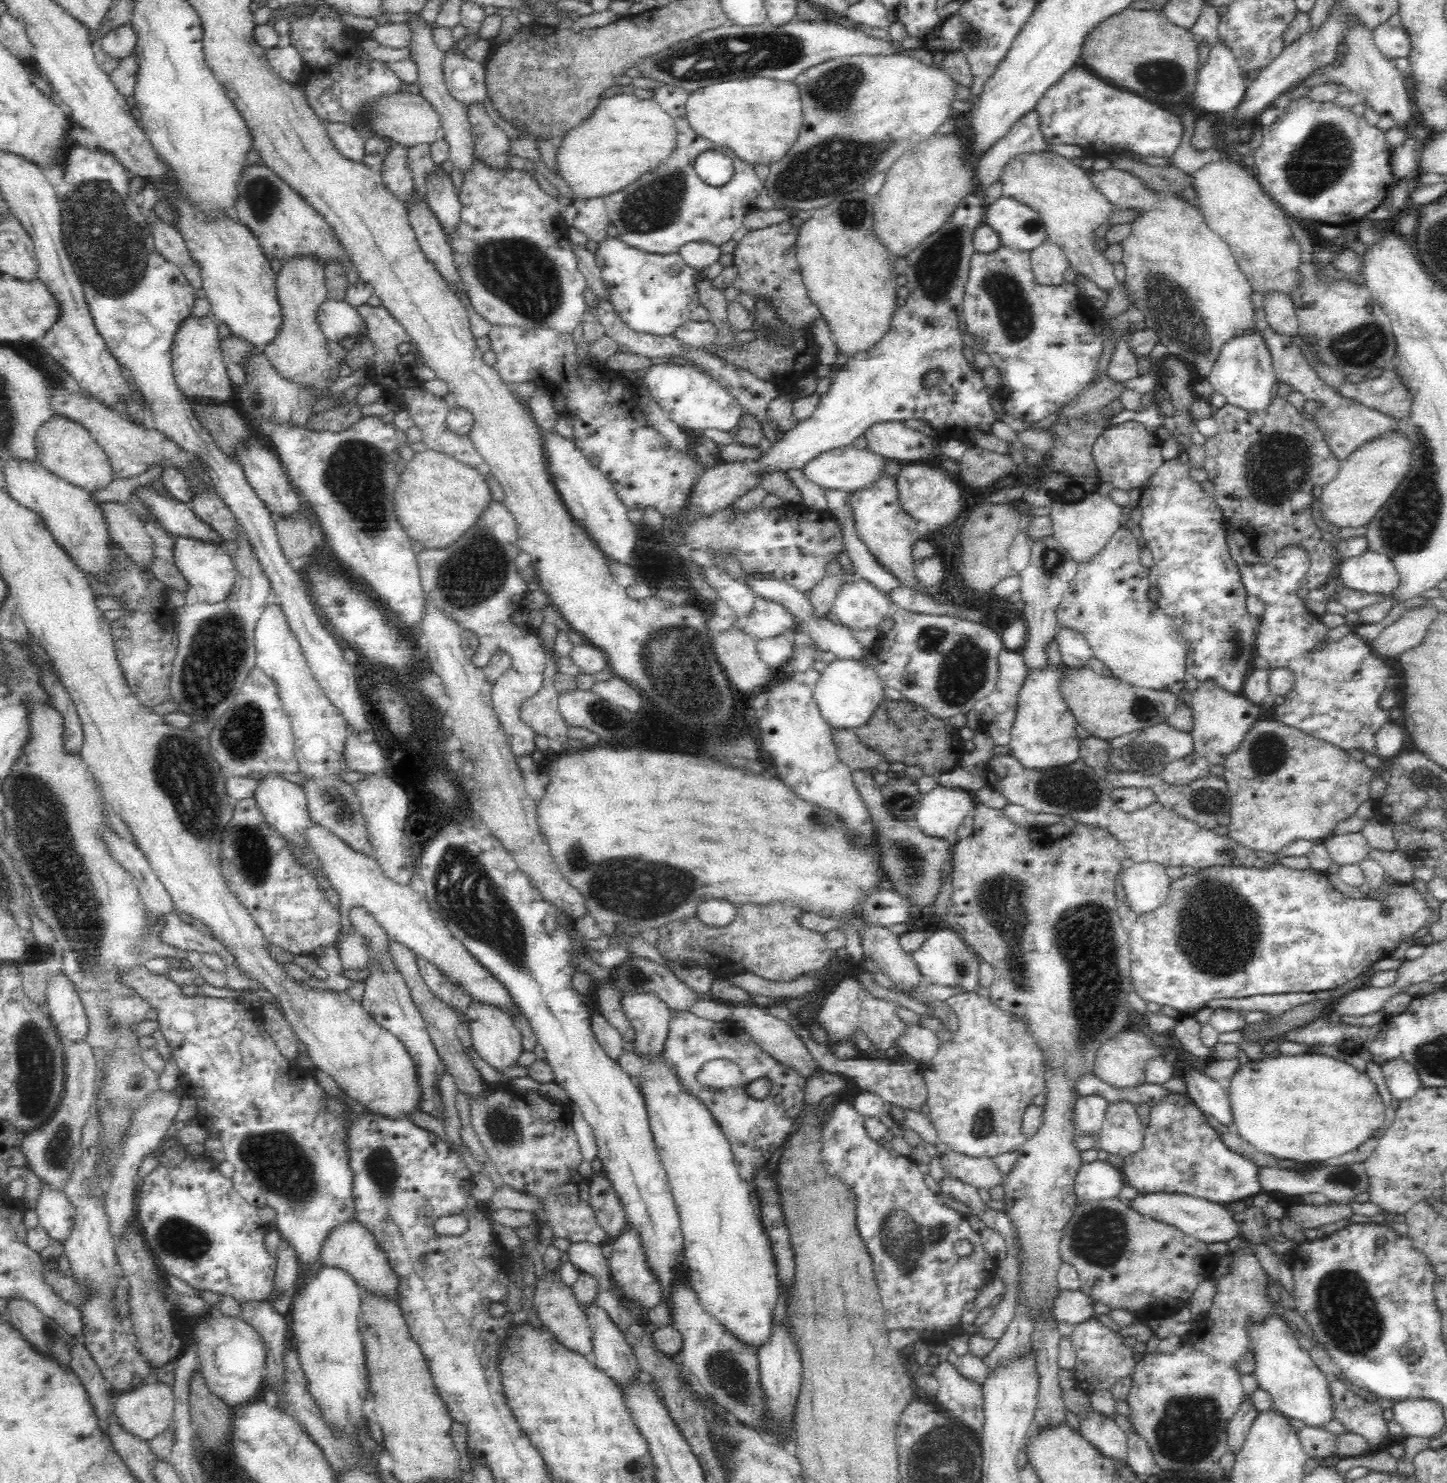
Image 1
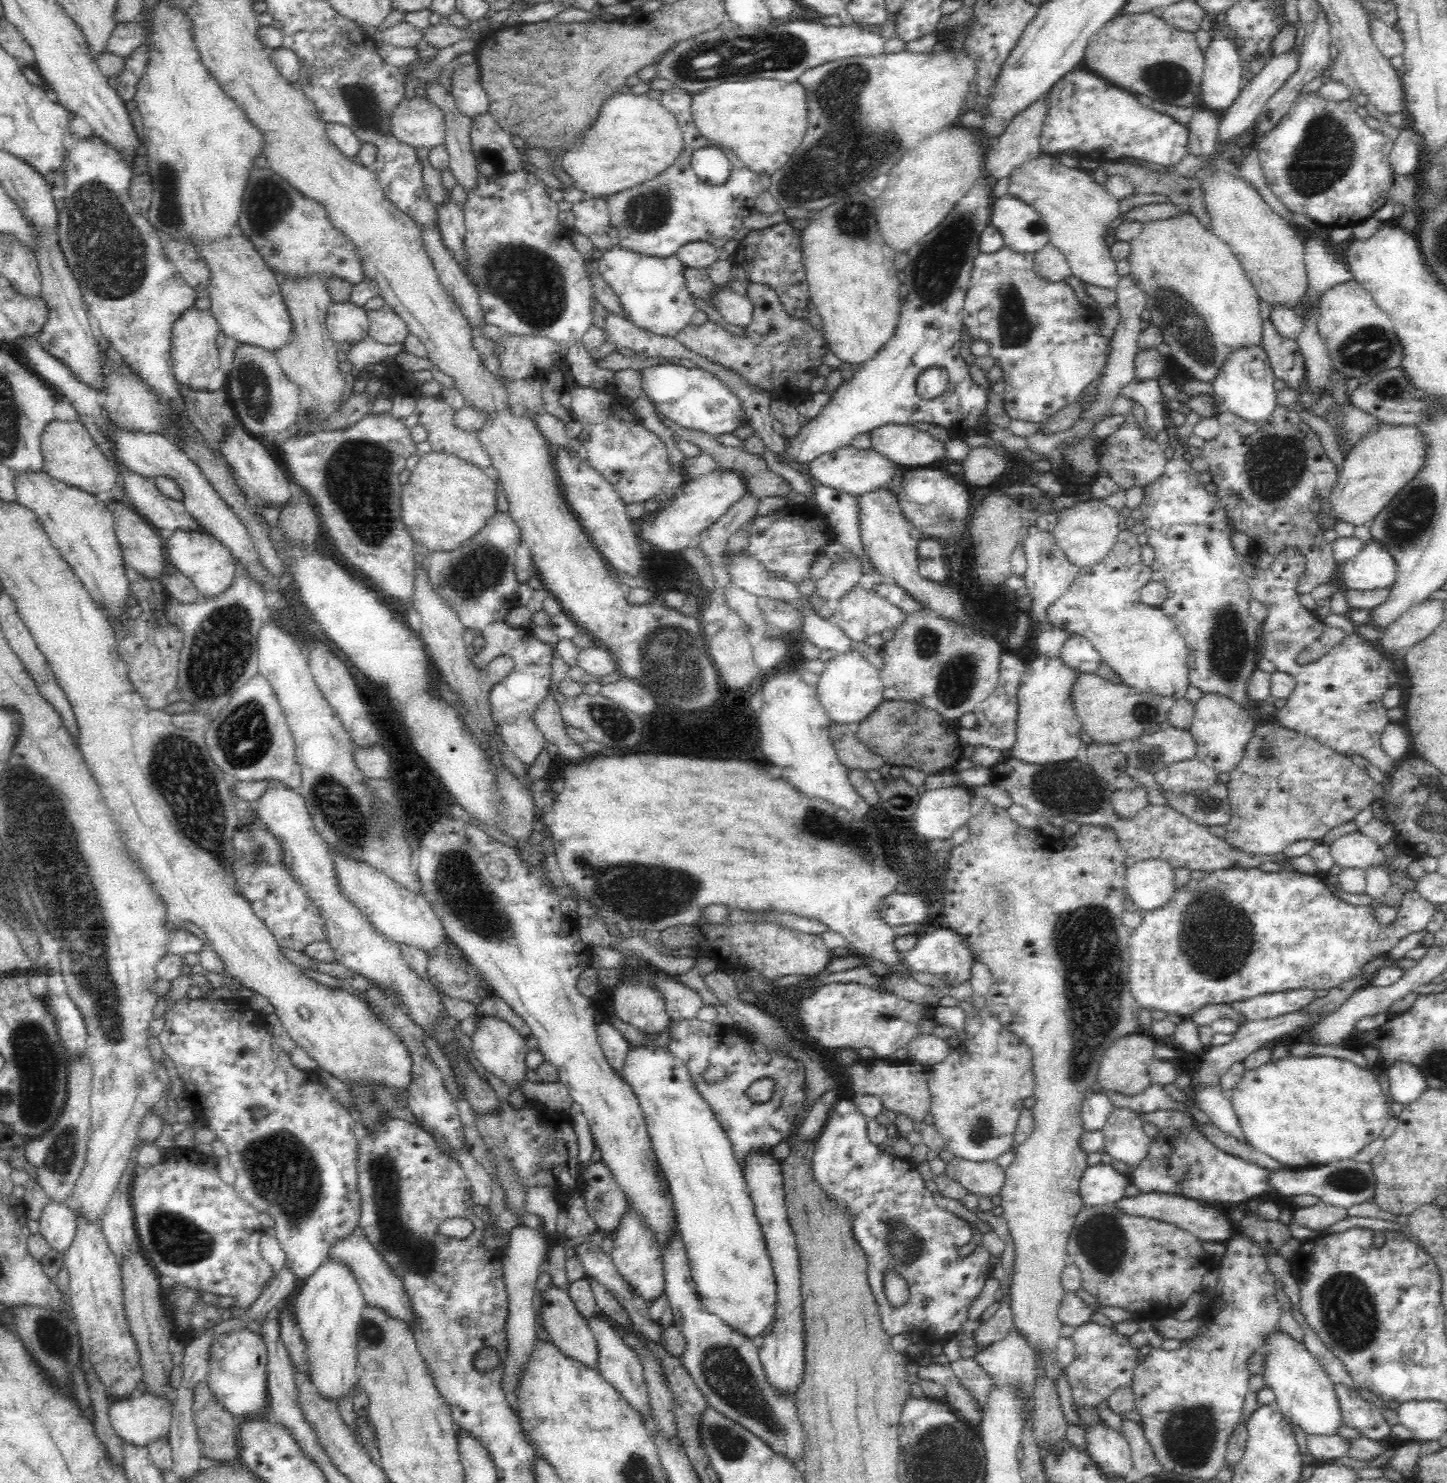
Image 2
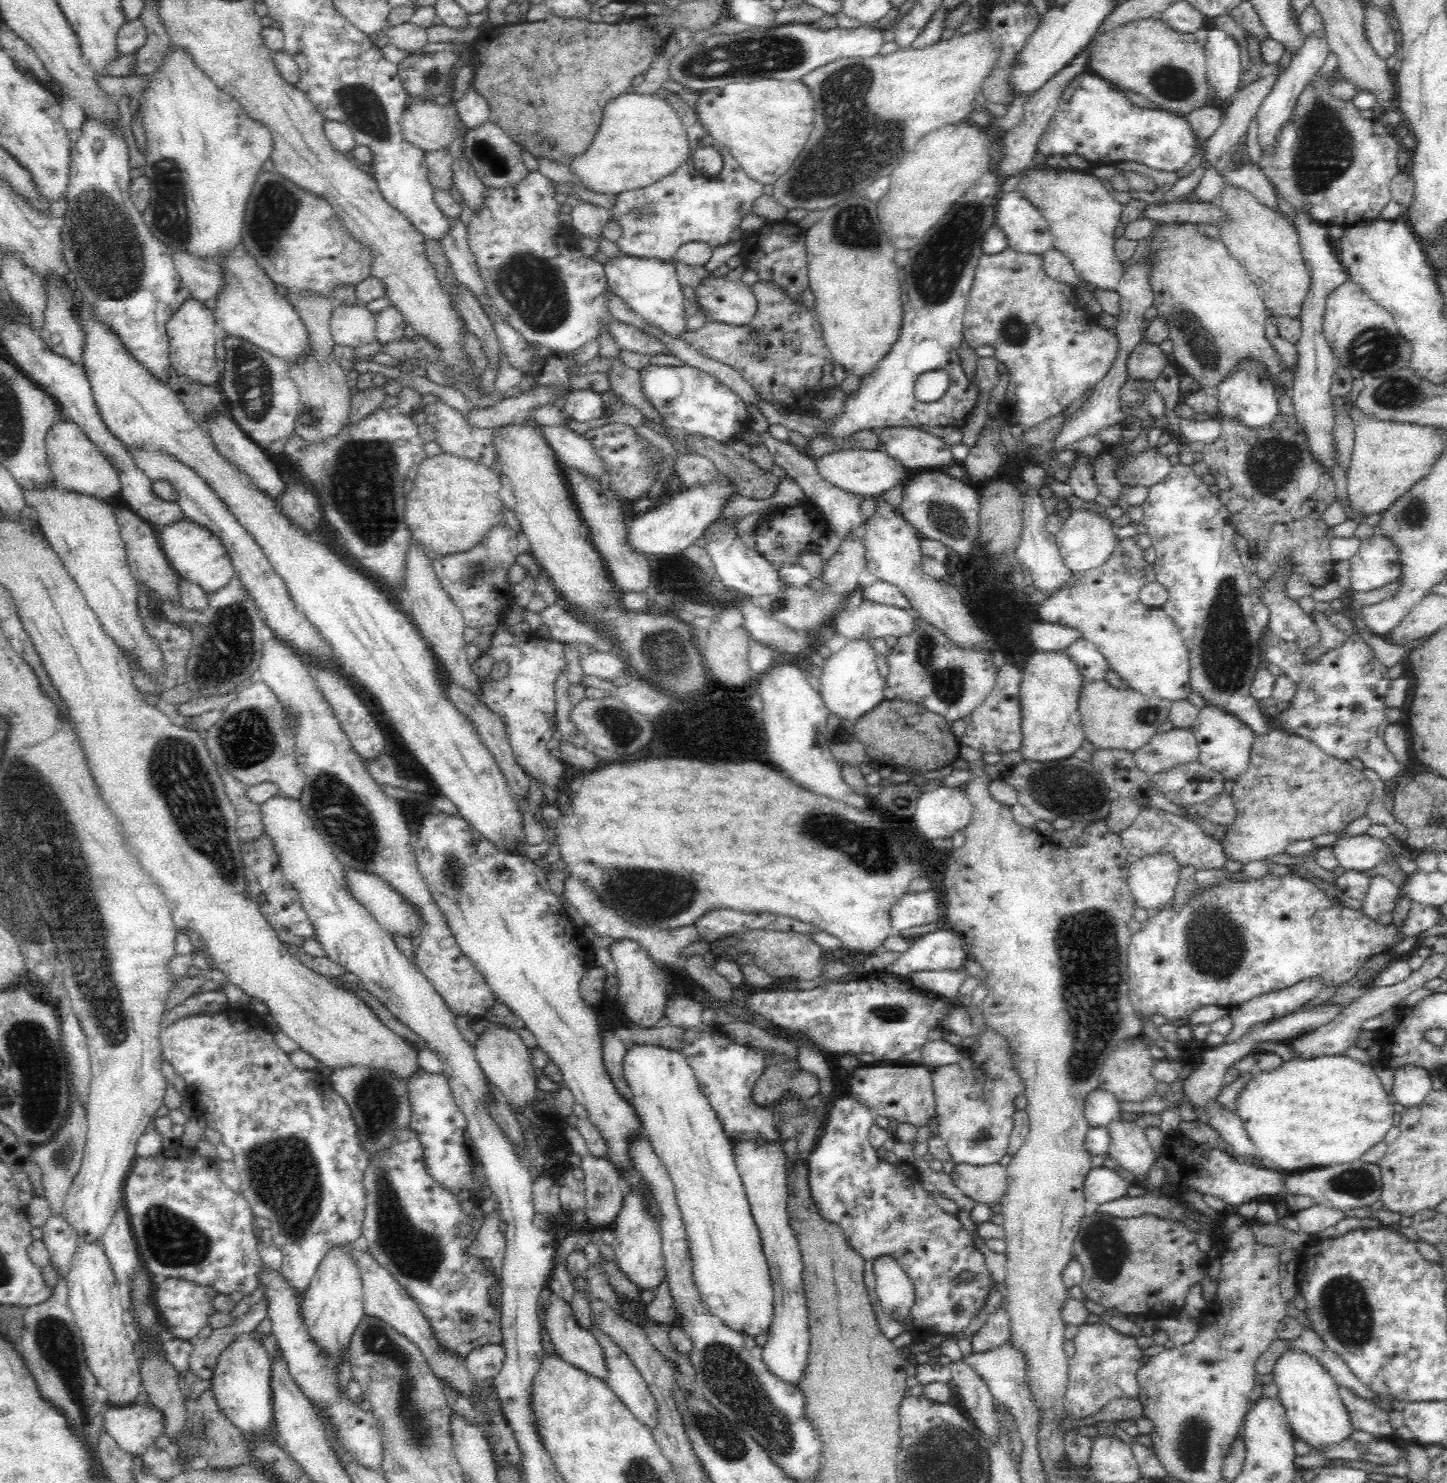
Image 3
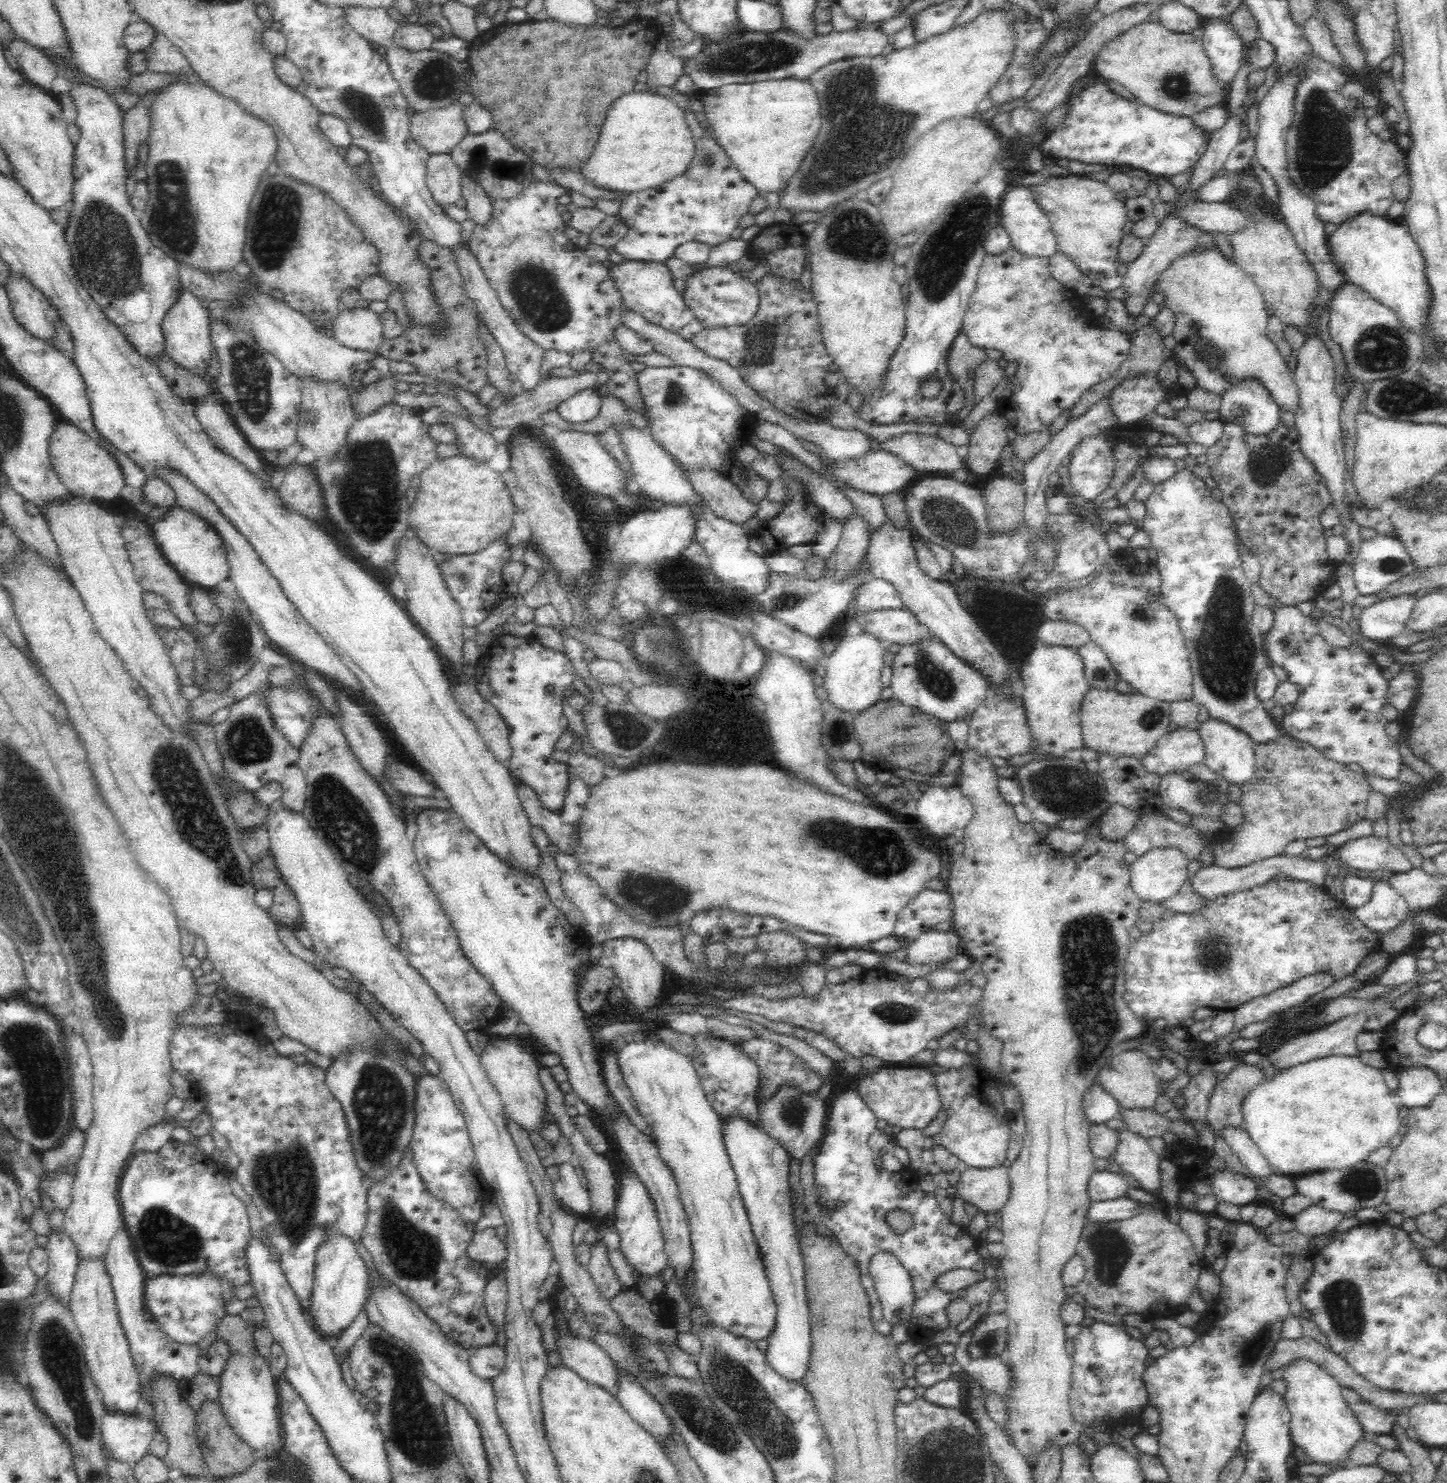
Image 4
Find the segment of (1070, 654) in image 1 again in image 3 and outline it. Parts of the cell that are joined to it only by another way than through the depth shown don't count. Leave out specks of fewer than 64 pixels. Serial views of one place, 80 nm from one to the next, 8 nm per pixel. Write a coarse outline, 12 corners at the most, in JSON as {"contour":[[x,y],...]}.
{"contour":[[1082,637],[1064,648],[1084,679],[1104,679],[1105,656]]}

